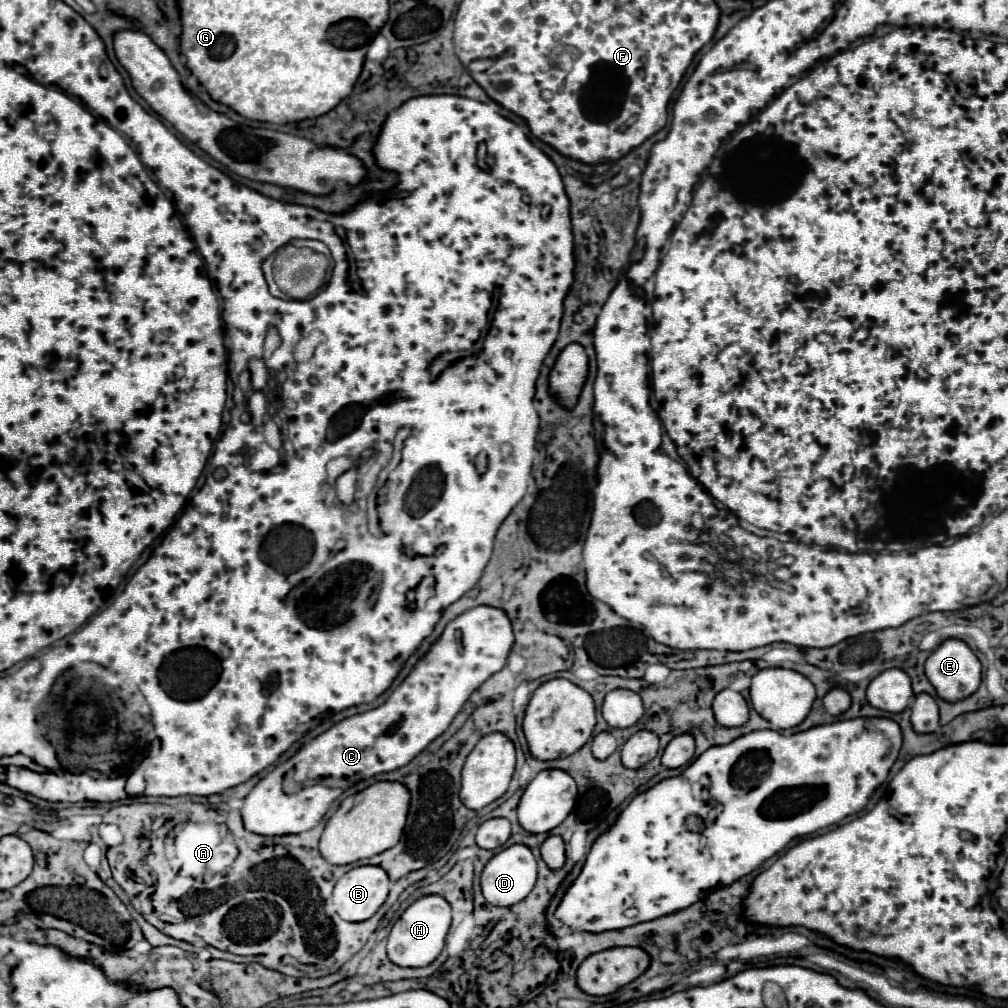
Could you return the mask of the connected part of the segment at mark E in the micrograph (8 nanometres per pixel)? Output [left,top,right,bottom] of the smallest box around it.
[925,639,981,701]

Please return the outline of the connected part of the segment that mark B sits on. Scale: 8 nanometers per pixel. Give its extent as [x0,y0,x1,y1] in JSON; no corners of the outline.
[333,865,389,921]

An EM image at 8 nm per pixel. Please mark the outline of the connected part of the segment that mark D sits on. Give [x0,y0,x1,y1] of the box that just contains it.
[481,845,537,907]

